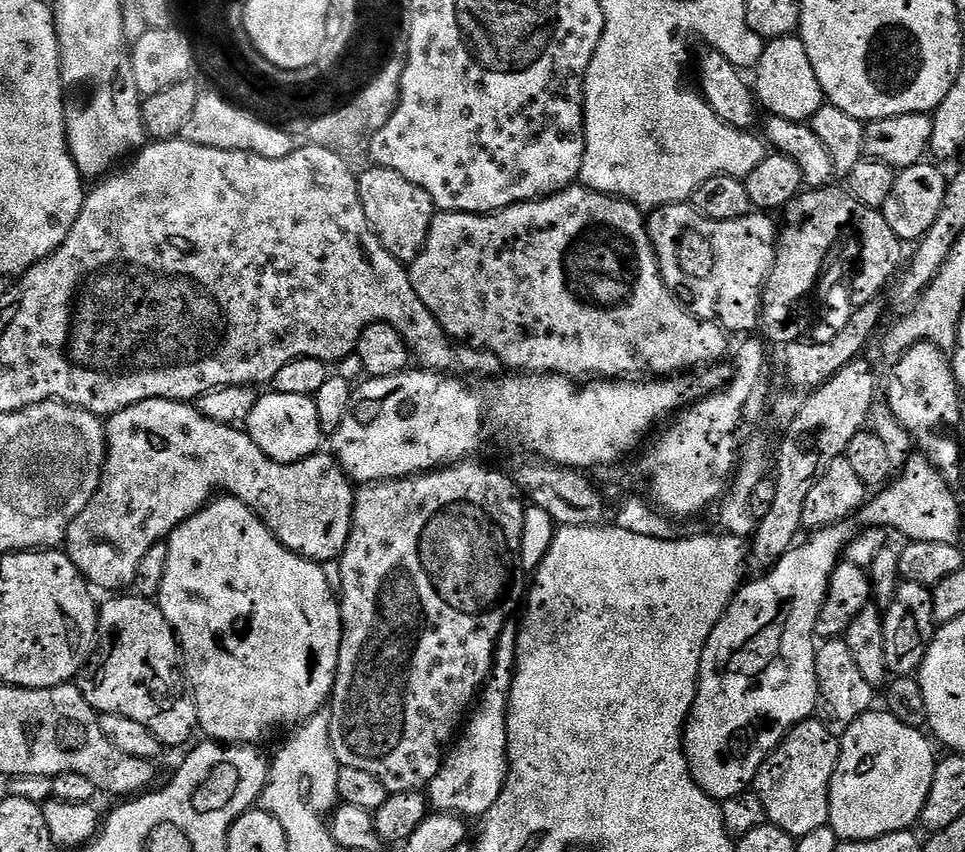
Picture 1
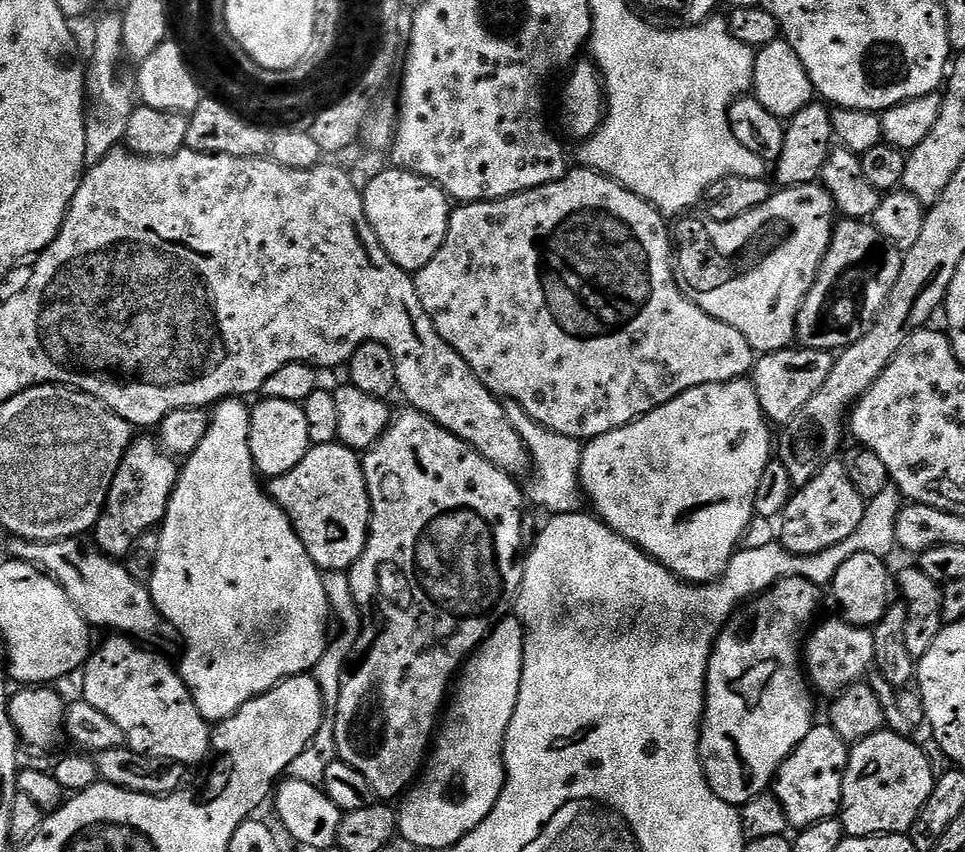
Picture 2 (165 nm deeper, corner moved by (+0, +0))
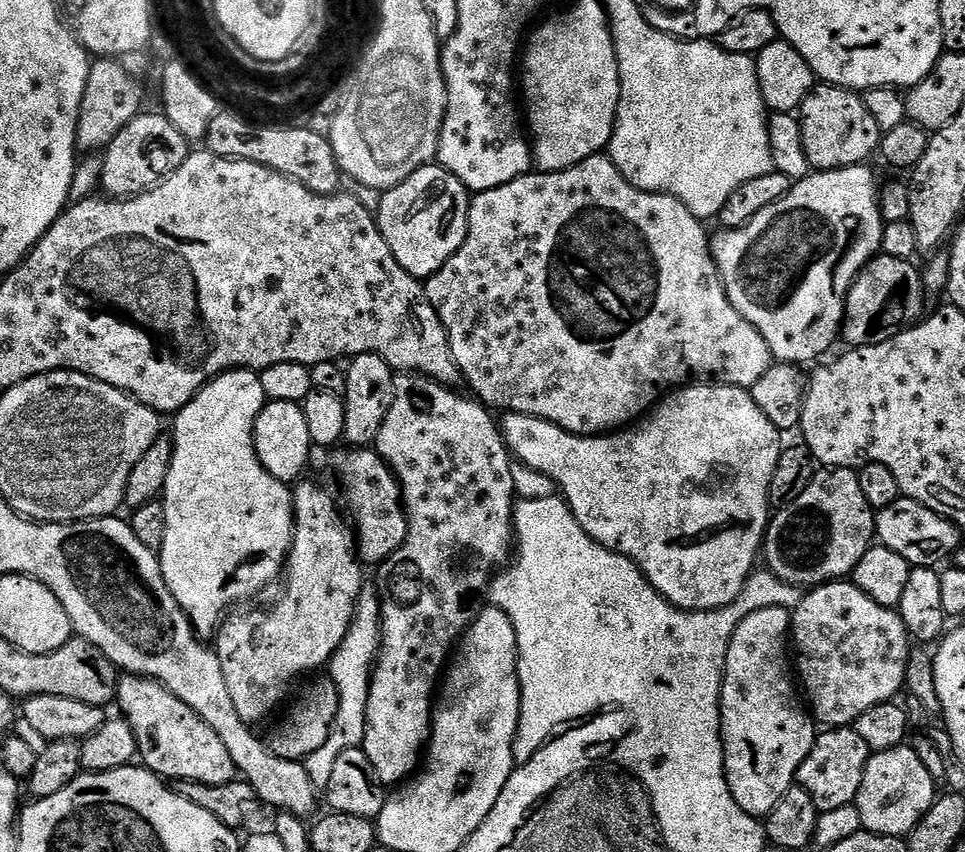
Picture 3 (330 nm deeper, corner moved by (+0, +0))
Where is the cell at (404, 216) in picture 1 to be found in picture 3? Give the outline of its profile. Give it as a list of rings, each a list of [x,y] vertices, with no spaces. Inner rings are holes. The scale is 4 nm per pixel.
[[[439,166],[419,168],[398,186],[387,189],[374,212],[376,227],[390,254],[401,270],[417,282],[442,270],[464,241],[464,228],[461,221],[456,221],[456,200],[448,189],[449,180],[448,173]]]

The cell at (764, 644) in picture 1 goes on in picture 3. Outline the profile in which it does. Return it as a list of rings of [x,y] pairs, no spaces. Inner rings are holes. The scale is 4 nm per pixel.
[[[767,608],[766,610],[758,610],[754,614],[750,614],[744,621],[734,630],[734,634],[728,643],[728,649],[724,651],[724,662],[722,665],[722,675],[720,678],[720,716],[719,716],[719,735],[720,744],[723,749],[724,756],[724,779],[727,781],[728,795],[731,800],[741,808],[747,816],[763,818],[770,814],[770,810],[774,810],[774,806],[778,806],[778,802],[785,794],[794,786],[796,771],[802,766],[802,762],[806,758],[806,754],[810,754],[810,750],[814,746],[818,735],[817,725],[814,723],[811,715],[803,707],[802,709],[796,705],[796,700],[792,697],[792,684],[794,688],[794,680],[784,667],[790,664],[790,629],[792,627],[792,618],[789,609],[786,608]]]

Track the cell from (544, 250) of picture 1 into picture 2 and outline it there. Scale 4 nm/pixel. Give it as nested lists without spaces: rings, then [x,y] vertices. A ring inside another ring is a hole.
[[[579,166],[573,167],[558,182],[550,182],[544,188],[526,190],[501,200],[460,204],[452,209],[446,238],[438,254],[434,254],[434,258],[430,258],[430,262],[426,262],[426,266],[415,273],[418,302],[422,302],[422,310],[430,314],[434,330],[438,330],[441,338],[464,359],[466,366],[474,370],[478,379],[495,396],[518,402],[526,414],[542,427],[587,442],[650,414],[650,410],[678,398],[678,394],[686,394],[686,390],[694,390],[694,386],[738,380],[747,377],[754,367],[750,342],[746,342],[746,338],[742,338],[734,326],[718,322],[718,318],[710,318],[706,310],[694,306],[694,302],[690,302],[690,298],[681,292],[674,271],[674,240],[664,220],[665,217],[651,204],[618,182],[601,172],[592,172],[589,168]]]

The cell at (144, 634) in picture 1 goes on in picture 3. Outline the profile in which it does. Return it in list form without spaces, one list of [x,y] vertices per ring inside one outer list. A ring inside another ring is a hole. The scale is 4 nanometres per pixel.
[[[131,674],[119,681],[114,697],[120,703],[119,715],[128,723],[136,740],[138,760],[143,767],[165,781],[193,784],[230,784],[238,773],[222,738],[186,702],[160,687],[155,680]]]

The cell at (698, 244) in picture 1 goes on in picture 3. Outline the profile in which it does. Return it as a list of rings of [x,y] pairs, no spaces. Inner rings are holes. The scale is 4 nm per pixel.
[[[856,164],[853,168],[838,168],[835,172],[813,171],[804,179],[795,181],[792,189],[782,198],[778,198],[774,206],[766,206],[766,210],[754,214],[754,218],[750,218],[746,226],[720,230],[717,233],[717,236],[713,235],[710,240],[710,260],[714,265],[714,272],[718,277],[725,300],[731,304],[733,311],[737,312],[745,323],[751,325],[753,331],[764,339],[777,361],[793,366],[804,366],[807,360],[818,359],[835,340],[838,340],[842,332],[842,321],[846,316],[845,290],[851,289],[853,278],[859,276],[869,260],[881,251],[880,237],[884,235],[884,224],[881,219],[881,207],[878,201],[876,202],[876,176],[864,164]],[[840,268],[844,272],[849,272],[850,275],[840,276]]]

